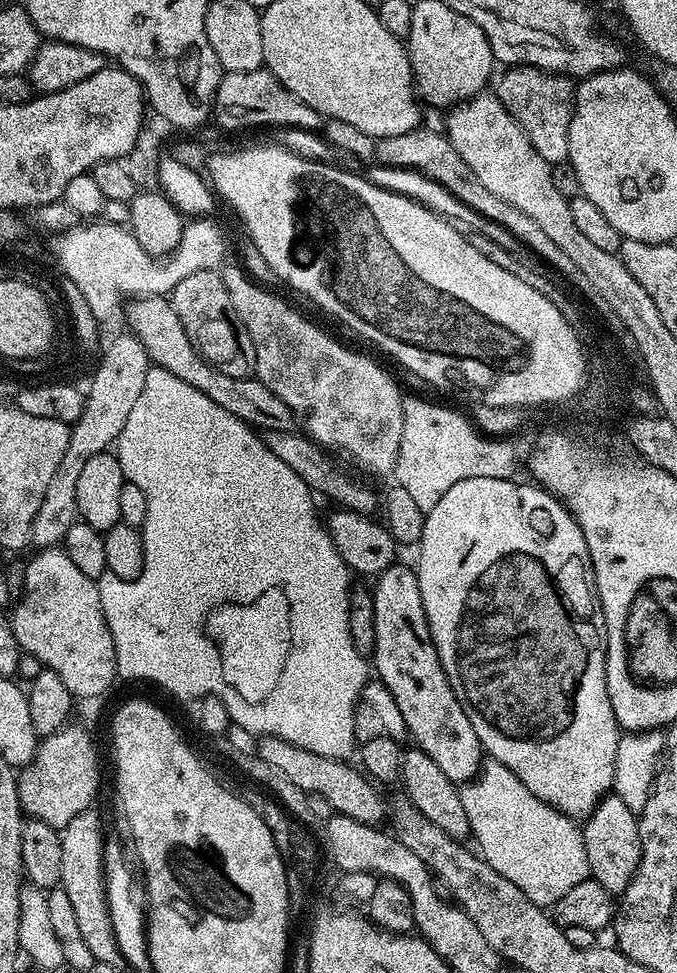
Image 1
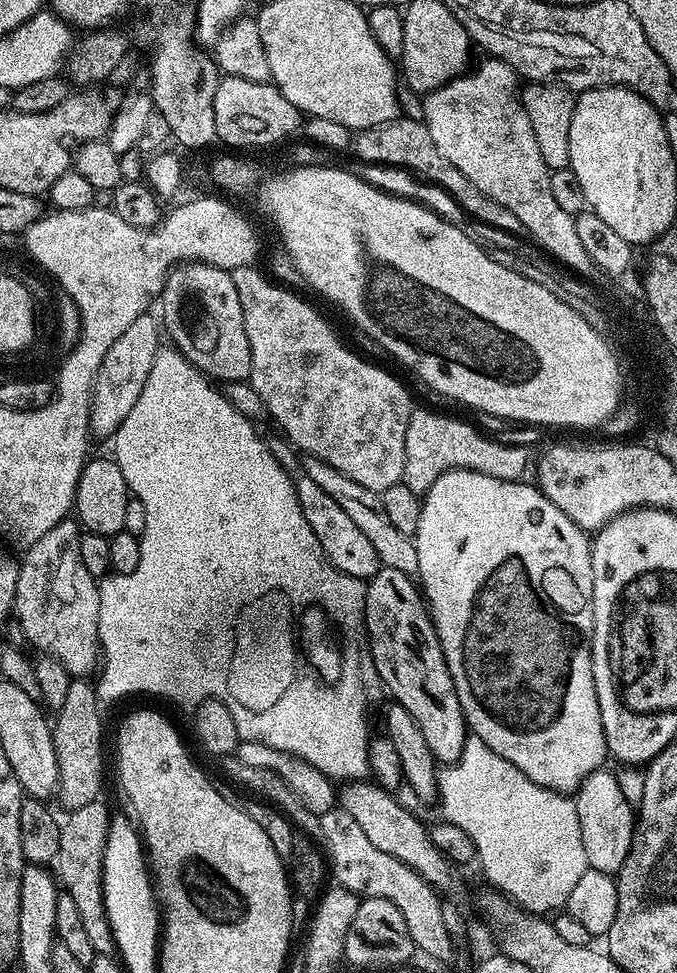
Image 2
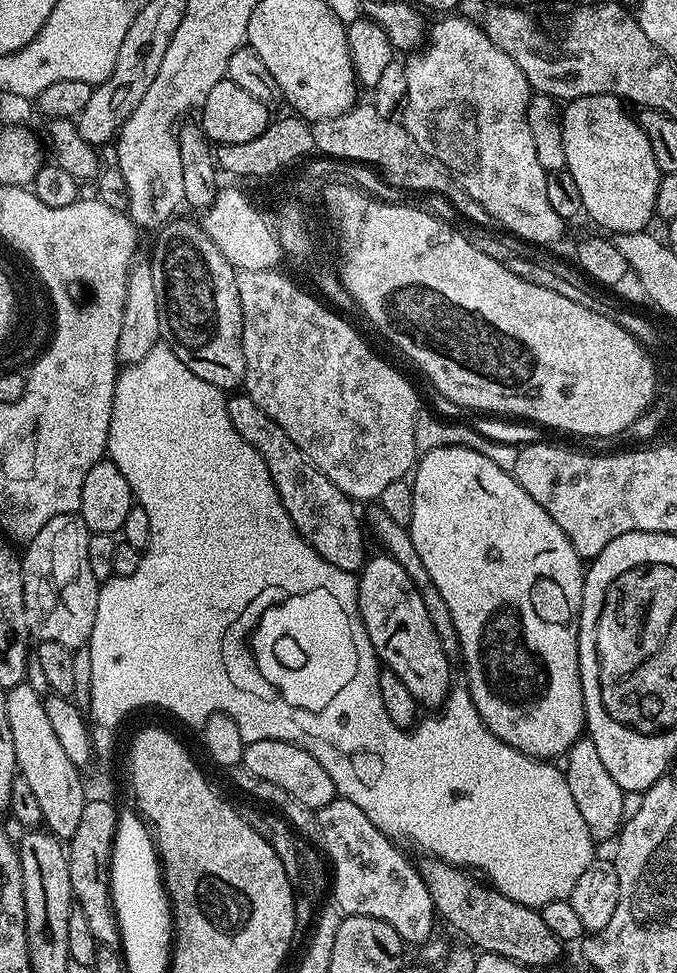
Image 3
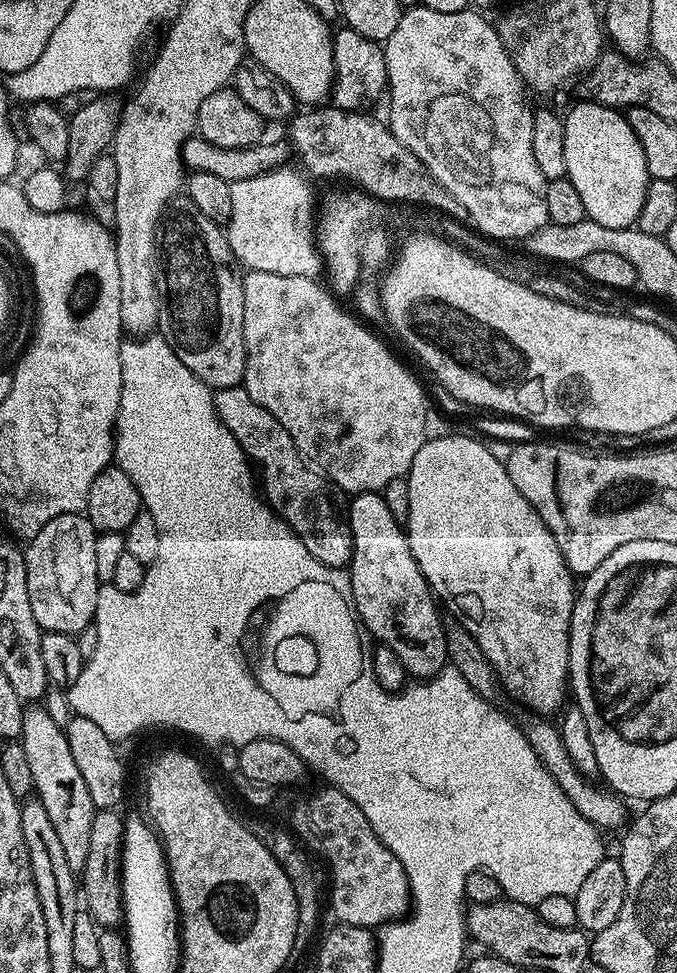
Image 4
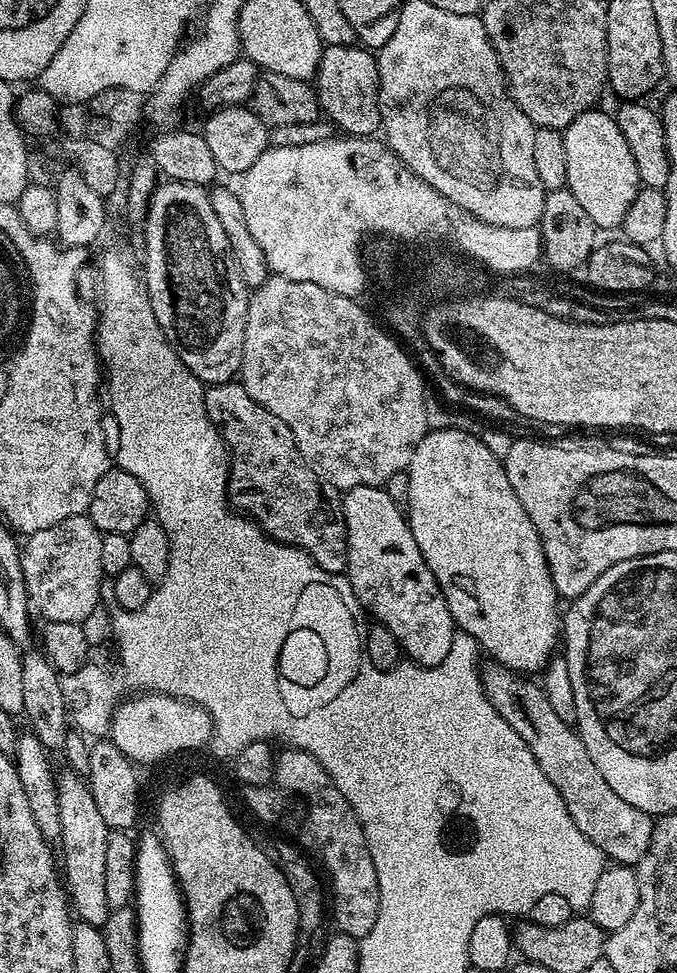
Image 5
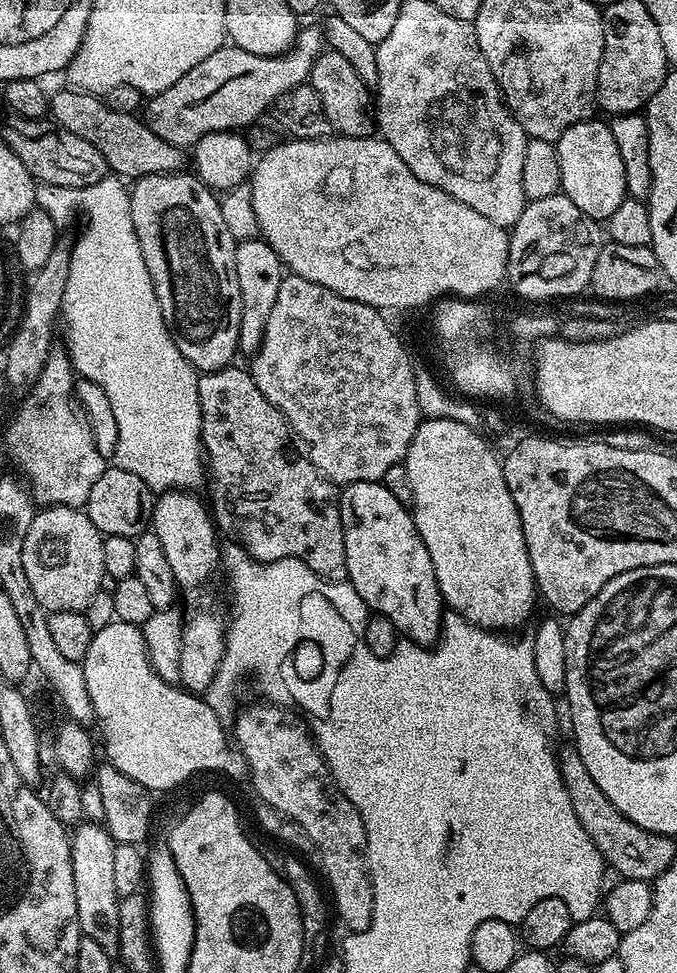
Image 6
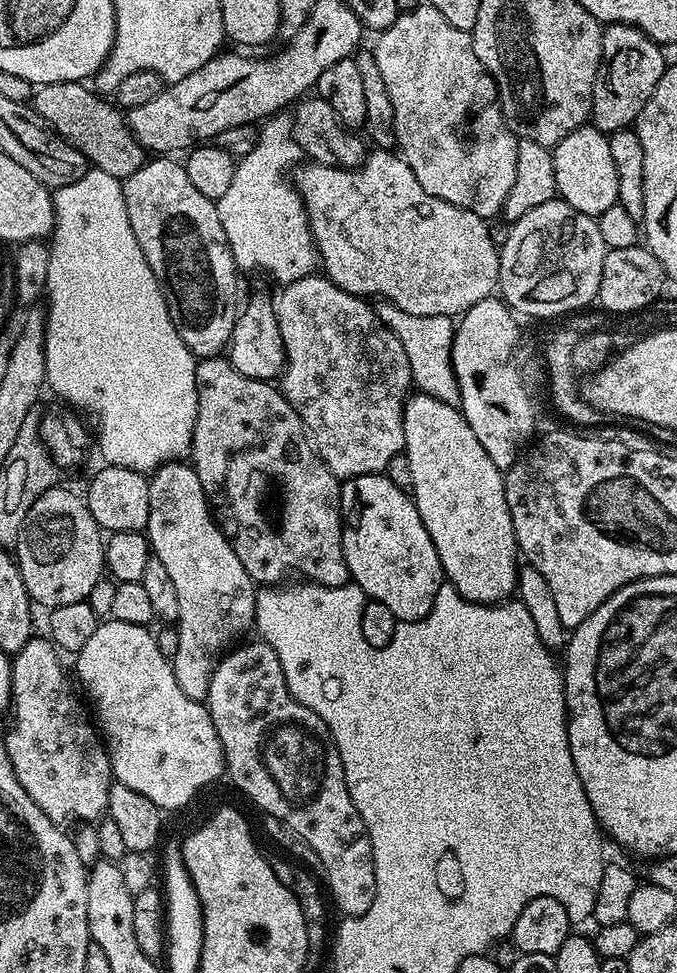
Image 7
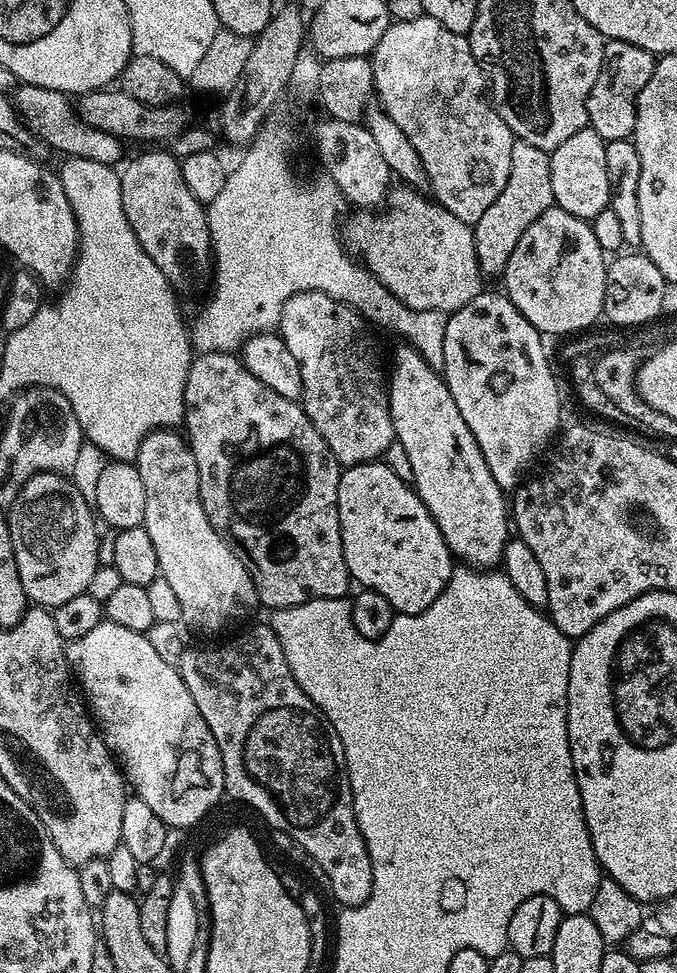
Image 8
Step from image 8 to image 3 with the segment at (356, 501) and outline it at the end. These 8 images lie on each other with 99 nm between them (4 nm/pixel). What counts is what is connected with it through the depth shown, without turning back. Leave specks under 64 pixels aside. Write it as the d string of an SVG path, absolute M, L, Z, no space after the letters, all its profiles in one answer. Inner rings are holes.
M379 555L373 560L372 557L365 559L364 567L358 573L358 606L360 617L366 626L366 634L374 646L379 663L385 668L393 668L398 678L406 682L406 690L410 690L412 696L428 696L433 706L439 705L450 691L447 668L450 658L442 650L438 634L434 634L434 622L430 622L430 614L426 614L425 603L422 602L421 595L411 584L403 567L391 556Z

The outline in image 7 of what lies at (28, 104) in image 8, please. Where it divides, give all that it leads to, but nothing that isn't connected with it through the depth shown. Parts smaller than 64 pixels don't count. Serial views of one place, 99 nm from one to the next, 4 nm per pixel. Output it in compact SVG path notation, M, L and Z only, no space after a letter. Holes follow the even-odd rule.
M50 82L39 85L33 91L30 103L61 138L88 159L91 167L106 170L106 174L123 181L143 166L146 149L134 138L125 113L87 83Z

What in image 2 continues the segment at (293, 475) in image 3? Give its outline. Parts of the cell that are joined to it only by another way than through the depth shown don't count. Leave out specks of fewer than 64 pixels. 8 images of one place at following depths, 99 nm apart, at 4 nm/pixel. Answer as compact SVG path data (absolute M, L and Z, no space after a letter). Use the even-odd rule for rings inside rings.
M297 475L294 480L298 502L302 506L302 514L306 514L306 522L310 522L310 530L314 530L314 538L318 538L318 546L322 546L326 559L338 570L342 570L342 574L350 574L365 582L371 580L382 567L373 543L362 534L357 523L342 510L342 506L334 498L324 493L307 475L299 476Z

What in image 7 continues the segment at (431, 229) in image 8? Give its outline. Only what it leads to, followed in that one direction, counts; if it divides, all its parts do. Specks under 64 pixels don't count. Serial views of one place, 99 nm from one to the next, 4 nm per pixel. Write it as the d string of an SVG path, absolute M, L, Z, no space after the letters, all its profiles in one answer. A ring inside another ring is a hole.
M376 148L369 151L365 155L364 163L356 168L335 168L334 166L326 166L325 164L315 162L301 163L294 172L294 187L304 200L304 208L308 211L308 224L312 227L312 237L316 239L318 260L322 265L323 275L327 276L329 280L333 280L342 290L346 290L355 296L363 296L365 298L380 296L376 298L398 306L398 310L402 310L406 314L450 316L456 318L466 310L470 310L470 306L489 299L497 291L500 282L500 254L498 244L497 241L492 241L492 236L488 233L489 225L486 222L478 222L478 219L476 220L476 238L458 238L460 242L456 242L456 238L424 238L420 242L420 240L414 240L414 238L408 238L408 236L390 236L390 230L386 230L386 228L382 228L378 224L386 224L386 216L390 214L390 206L396 202L396 194L402 192L402 190L406 190L410 184L414 184L412 182L413 178L414 170L410 170L410 166L406 166L406 162L399 154L386 148Z

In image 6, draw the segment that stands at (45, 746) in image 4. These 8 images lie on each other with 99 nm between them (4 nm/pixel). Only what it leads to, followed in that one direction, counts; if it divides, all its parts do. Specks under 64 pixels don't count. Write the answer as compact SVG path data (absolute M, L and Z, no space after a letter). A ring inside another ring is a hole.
M81 822L71 833L70 862L74 866L74 900L78 902L78 926L83 935L94 938L102 950L115 953L118 942L120 895L114 890L114 850L117 843L103 824Z

